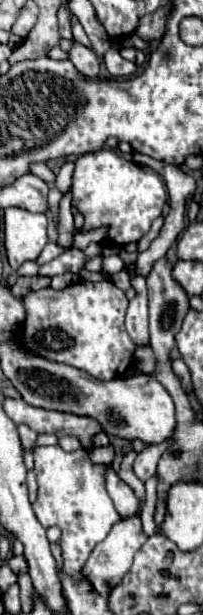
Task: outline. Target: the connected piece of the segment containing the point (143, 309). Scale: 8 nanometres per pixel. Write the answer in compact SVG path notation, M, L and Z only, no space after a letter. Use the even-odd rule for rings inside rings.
M133 277L131 283L133 283L133 289L137 291L137 295L135 295L135 299L129 301L125 327L127 327L129 337L131 337L137 345L149 345L149 327L147 327L147 287L145 287L145 279L143 279L143 277Z

